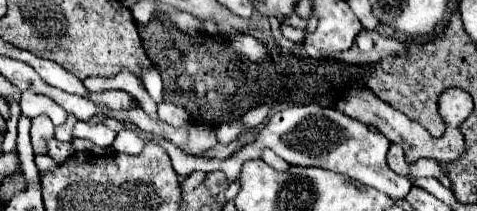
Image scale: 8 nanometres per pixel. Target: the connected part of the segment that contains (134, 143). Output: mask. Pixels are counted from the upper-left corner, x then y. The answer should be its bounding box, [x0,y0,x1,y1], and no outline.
[114,131,144,153]

